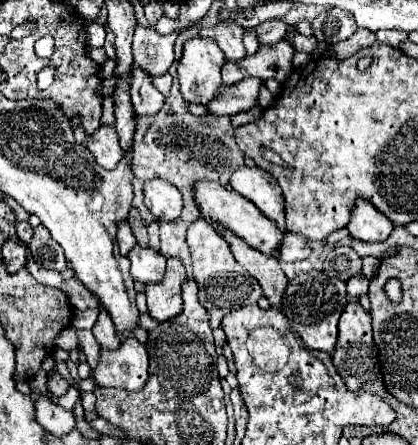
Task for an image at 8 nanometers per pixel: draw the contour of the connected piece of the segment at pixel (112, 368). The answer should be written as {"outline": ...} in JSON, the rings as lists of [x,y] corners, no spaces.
{"outline":[[[129,336],[121,342],[115,352],[101,350],[101,358],[97,368],[93,370],[93,378],[97,386],[113,386],[129,392],[141,390],[149,378],[149,354],[145,344],[137,338]]]}

